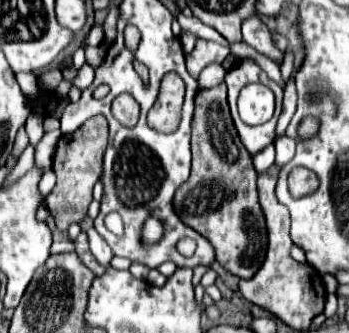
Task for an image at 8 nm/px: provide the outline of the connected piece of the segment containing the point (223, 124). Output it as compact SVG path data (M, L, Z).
M226 84L216 88L200 88L196 94L196 112L192 126L192 174L178 188L174 196L174 208L182 222L200 232L214 246L216 260L232 274L240 278L252 278L262 266L266 254L266 224L258 204L256 192L256 170L252 166L252 156L240 144L240 136L230 116L230 108L226 102Z

